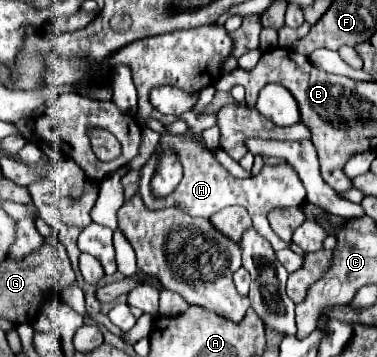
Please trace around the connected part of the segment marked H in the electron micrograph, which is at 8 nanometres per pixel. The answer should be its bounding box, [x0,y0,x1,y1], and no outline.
[138,112,306,256]

